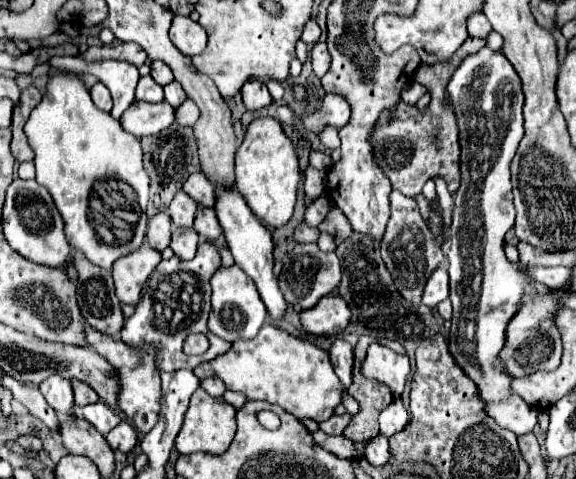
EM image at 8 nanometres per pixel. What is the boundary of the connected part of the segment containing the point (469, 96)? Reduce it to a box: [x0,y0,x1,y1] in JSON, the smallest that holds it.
[447,47,537,435]

